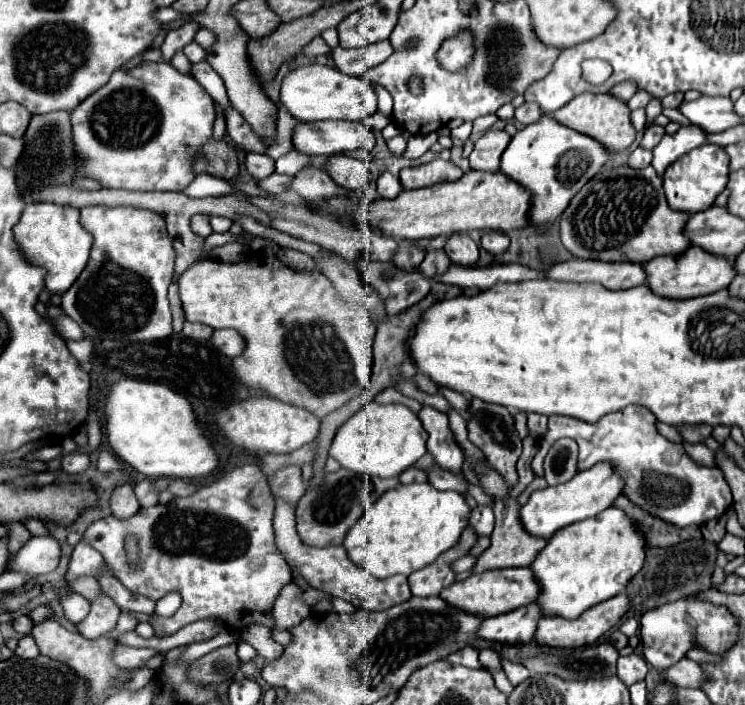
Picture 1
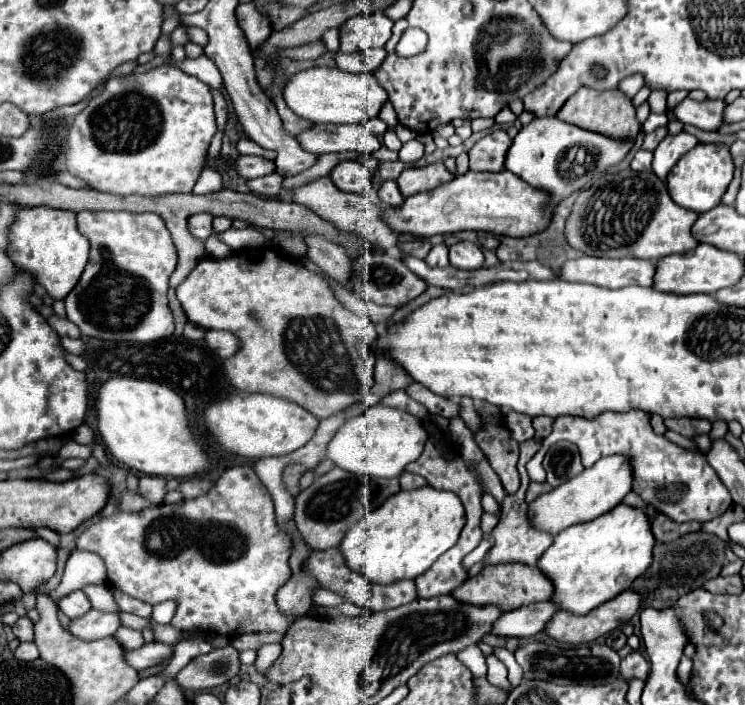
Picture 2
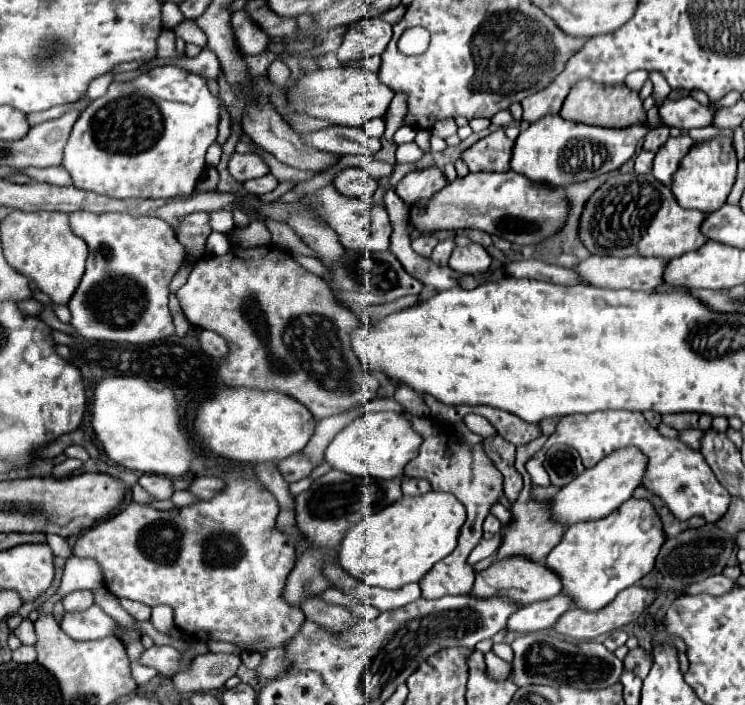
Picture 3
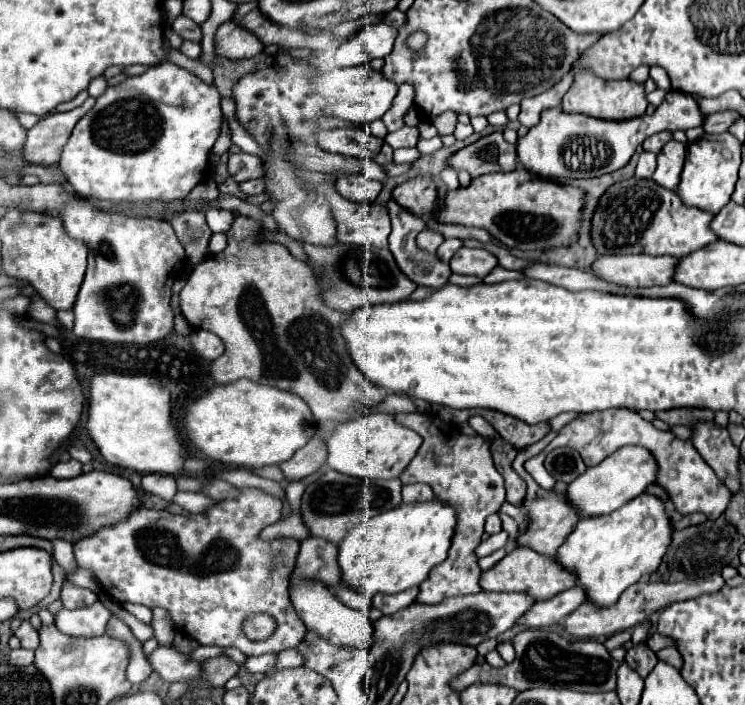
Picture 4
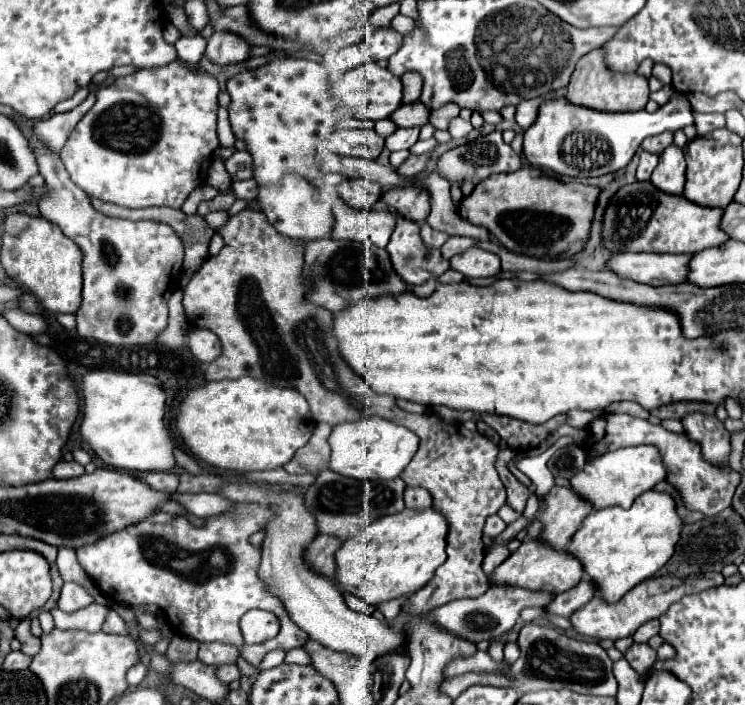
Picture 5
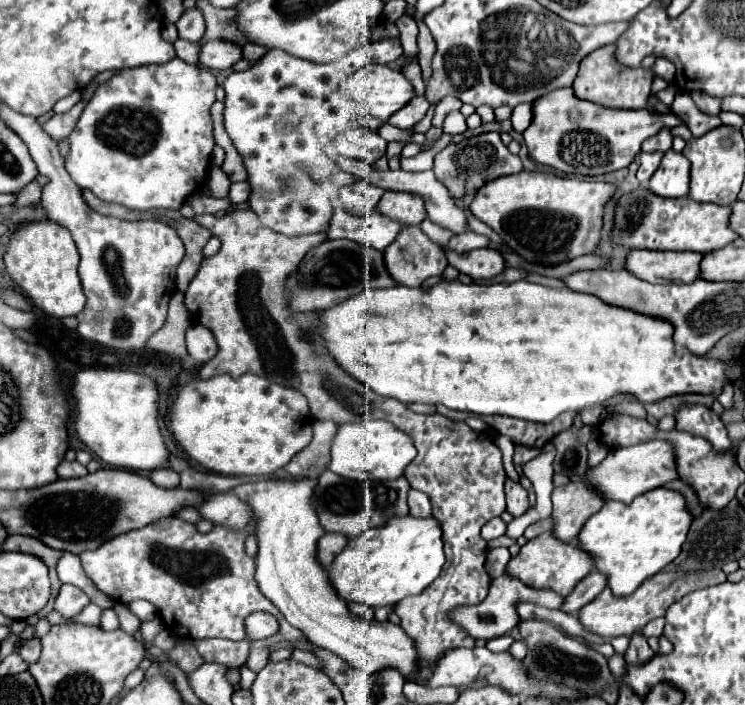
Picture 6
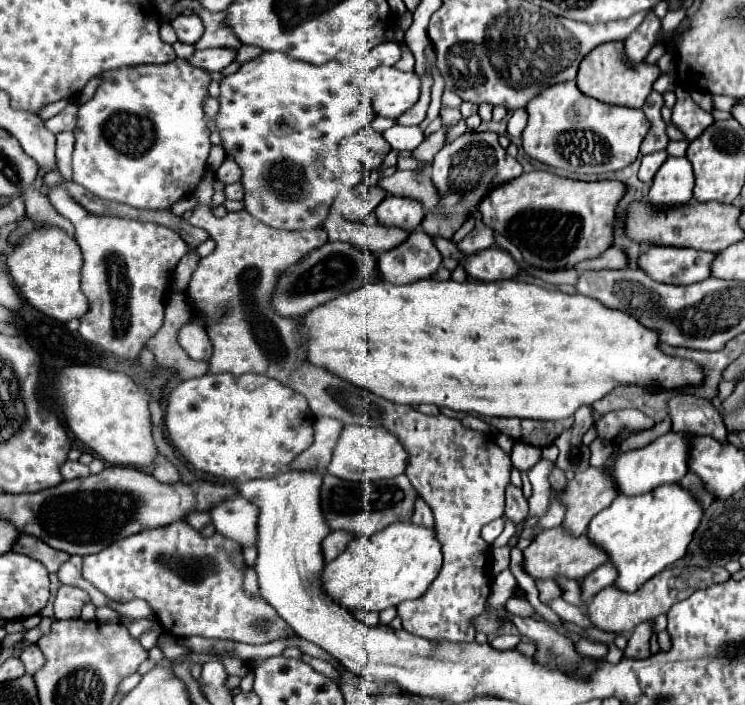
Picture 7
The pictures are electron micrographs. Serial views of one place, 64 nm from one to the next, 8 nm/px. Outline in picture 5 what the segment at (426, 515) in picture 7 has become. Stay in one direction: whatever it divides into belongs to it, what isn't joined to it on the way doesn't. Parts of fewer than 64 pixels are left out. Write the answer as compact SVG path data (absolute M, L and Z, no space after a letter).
M406 488L404 502L412 510L424 510L424 508L432 506L432 496L426 488Z

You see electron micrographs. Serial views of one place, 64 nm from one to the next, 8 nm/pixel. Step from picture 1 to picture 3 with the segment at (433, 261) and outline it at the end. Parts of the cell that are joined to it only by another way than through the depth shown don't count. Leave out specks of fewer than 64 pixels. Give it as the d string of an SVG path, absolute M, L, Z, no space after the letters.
M446 238L446 240L442 240L436 248L434 248L434 252L432 252L432 260L434 262L438 262L438 264L442 264L442 266L446 266L448 264L448 258L450 258L450 254L452 254L452 250L454 250L454 238Z

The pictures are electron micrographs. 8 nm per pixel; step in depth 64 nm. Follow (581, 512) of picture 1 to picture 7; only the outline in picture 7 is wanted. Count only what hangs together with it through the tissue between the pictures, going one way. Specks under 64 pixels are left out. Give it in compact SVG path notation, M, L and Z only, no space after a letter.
M668 432L644 448L620 454L612 468L612 478L618 482L620 492L628 494L628 496L644 494L644 492L652 492L660 484L680 482L684 478L684 474L688 472L688 442L690 442L690 438L692 438L692 434Z

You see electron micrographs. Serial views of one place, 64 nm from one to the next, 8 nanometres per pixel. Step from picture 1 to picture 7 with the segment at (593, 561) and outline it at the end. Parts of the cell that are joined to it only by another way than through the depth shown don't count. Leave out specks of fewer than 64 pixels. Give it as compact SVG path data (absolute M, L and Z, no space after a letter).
M662 484L646 494L618 496L608 508L596 514L588 526L588 538L606 550L608 560L616 566L616 586L626 592L634 592L646 580L662 572L666 566L680 560L696 528L704 508L700 500L680 484Z

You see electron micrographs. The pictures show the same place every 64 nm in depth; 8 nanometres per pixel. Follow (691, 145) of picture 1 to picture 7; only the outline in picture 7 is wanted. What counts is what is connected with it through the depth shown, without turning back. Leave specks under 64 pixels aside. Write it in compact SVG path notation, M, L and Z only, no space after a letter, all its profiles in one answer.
M668 158L656 172L648 202L652 208L686 206L692 200L694 174L688 158Z

